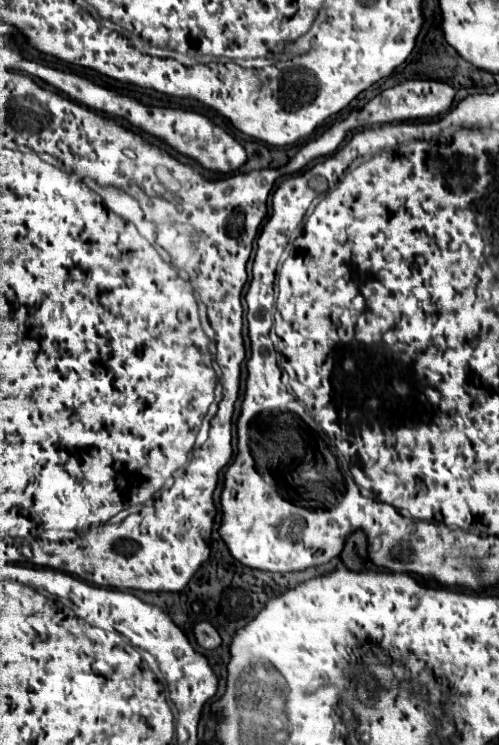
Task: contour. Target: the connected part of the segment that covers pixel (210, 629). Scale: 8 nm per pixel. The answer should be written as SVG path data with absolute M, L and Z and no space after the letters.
M200 622L194 626L194 636L196 642L204 648L204 650L214 650L220 646L220 634L216 632L216 628L208 622Z

